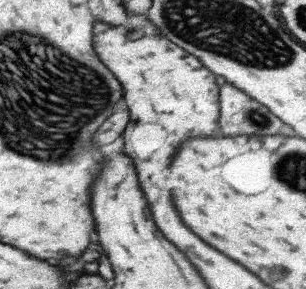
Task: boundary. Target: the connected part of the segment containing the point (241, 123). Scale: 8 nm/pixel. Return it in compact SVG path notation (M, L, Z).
M226 82L220 87L220 101L222 117L220 117L221 131L225 136L231 135L277 135L283 127L278 117L271 115L266 106L247 97L247 93Z

